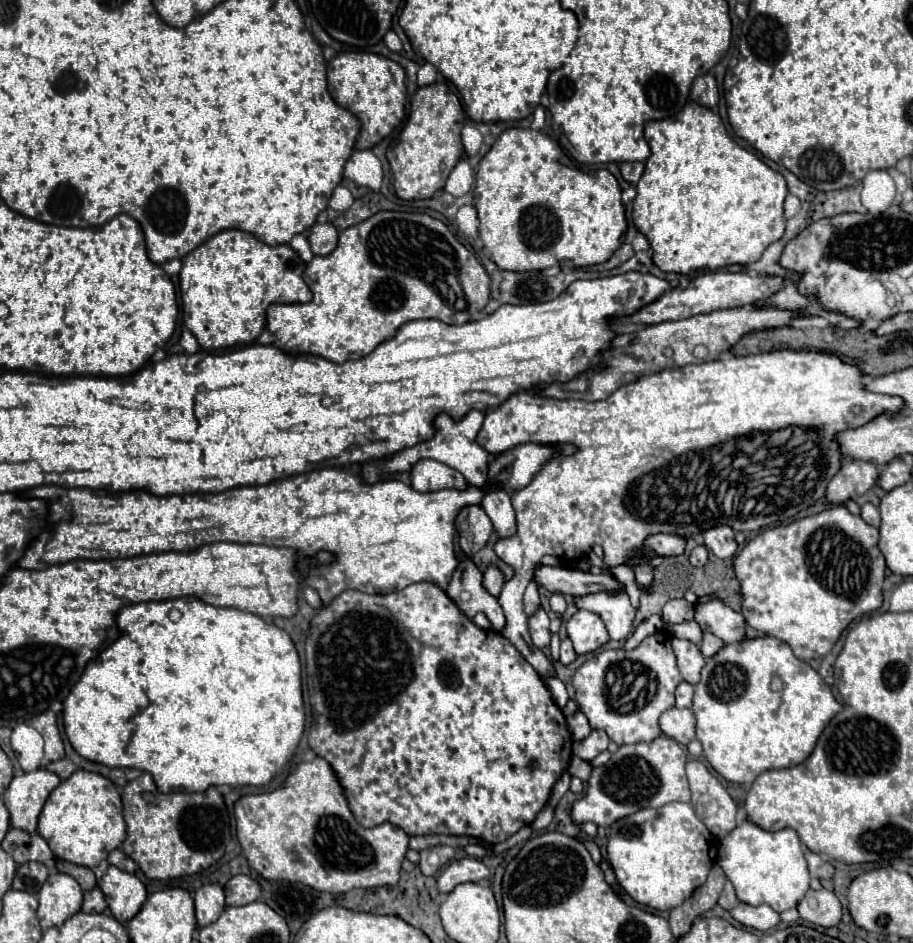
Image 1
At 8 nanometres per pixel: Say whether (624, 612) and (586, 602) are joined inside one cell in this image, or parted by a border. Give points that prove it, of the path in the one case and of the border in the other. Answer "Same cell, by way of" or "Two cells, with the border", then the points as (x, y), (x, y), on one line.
Same cell, by way of (605, 605)

